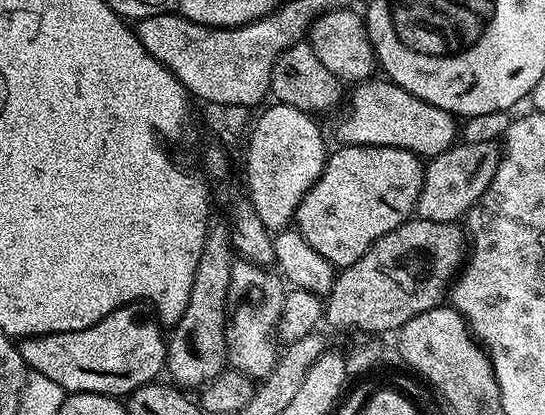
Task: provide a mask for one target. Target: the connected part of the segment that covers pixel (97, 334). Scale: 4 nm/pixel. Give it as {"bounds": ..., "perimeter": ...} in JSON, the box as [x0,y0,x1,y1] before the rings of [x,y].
{"bounds":[19,305,168,397],"perimeter":[[[125,305],[114,309],[102,321],[86,329],[70,333],[50,333],[49,335],[29,335],[19,340],[20,356],[29,371],[37,371],[62,385],[66,393],[98,393],[113,397],[127,397],[147,383],[159,380],[168,361],[168,344],[161,324],[151,314],[147,315],[136,305]]]}

